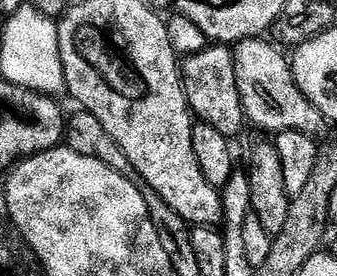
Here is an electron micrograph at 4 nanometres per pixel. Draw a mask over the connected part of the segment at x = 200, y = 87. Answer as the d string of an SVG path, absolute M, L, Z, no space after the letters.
M206 46L202 52L184 57L180 65L181 82L185 85L185 96L196 119L202 124L209 124L226 138L246 123L244 110L241 108L239 86L236 84L236 60L234 53L225 46Z

